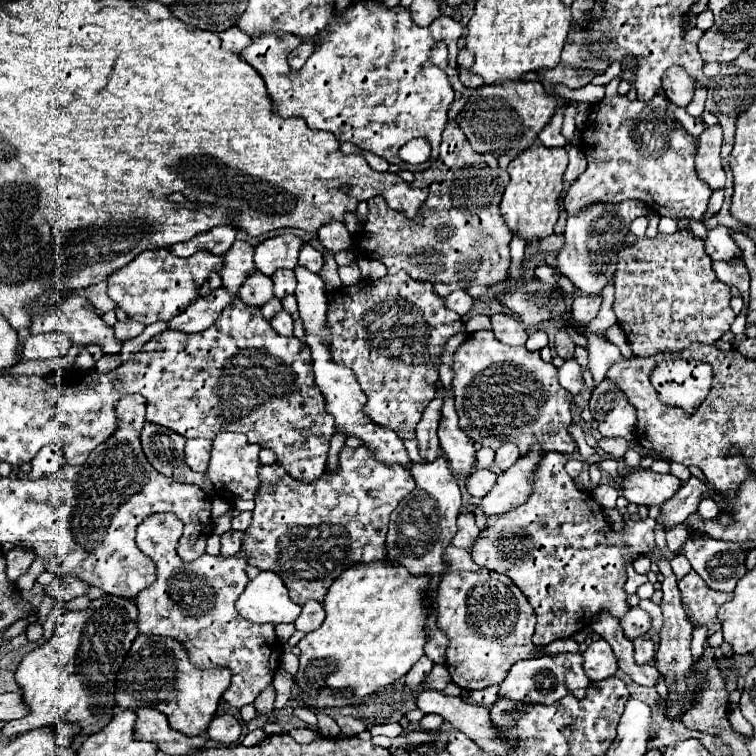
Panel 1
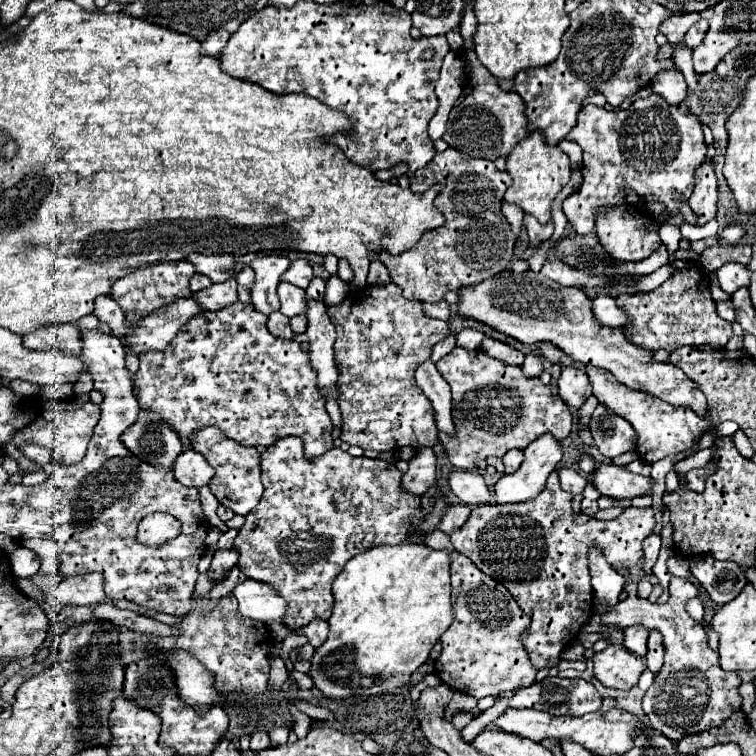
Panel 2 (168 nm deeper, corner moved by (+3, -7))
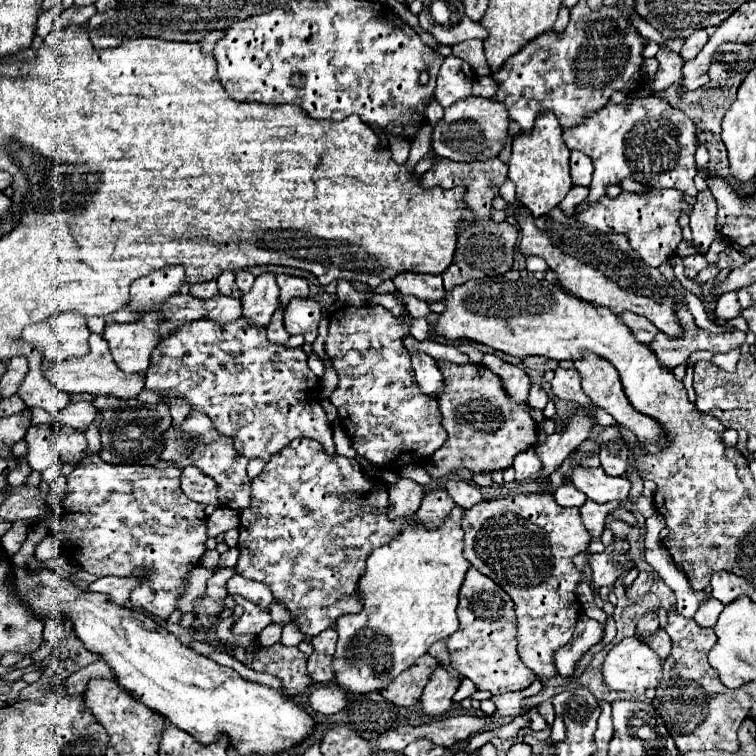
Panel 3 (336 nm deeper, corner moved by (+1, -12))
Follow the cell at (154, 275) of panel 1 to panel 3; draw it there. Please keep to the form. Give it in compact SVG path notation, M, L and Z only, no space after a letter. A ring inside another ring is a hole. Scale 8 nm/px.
M165 266L155 270L153 274L137 278L131 284L131 300L127 308L141 314L157 310L169 296L179 294L185 284L185 270L181 266Z

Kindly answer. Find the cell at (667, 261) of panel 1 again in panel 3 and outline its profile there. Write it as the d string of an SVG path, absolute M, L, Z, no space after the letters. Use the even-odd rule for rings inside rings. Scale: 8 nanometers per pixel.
M687 306L675 310L675 316L683 328L681 336L669 338L669 336L665 336L665 332L657 332L655 340L649 344L649 348L661 360L661 364L665 364L665 368L669 368L669 370L673 370L677 364L685 364L687 358L697 350L709 350L713 354L729 352L729 350L739 348L745 342L745 332L741 332L741 330L713 334L709 330L699 328Z

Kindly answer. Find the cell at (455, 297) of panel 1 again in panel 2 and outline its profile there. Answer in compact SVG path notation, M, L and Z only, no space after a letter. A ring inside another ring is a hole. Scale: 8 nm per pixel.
M439 301L439 303L423 303L423 313L425 315L431 315L433 319L443 319L447 321L451 311L449 311L449 305L445 301Z

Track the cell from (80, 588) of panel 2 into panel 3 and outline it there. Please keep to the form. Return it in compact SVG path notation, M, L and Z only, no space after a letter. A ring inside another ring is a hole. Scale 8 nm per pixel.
M103 576L95 582L87 584L87 592L101 592L107 594L109 600L117 606L129 608L129 592L137 586L137 578L117 578L117 576Z

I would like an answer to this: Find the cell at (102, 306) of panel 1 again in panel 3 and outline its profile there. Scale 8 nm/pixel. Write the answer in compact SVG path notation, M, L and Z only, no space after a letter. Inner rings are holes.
M149 312L137 322L107 322L103 336L109 342L115 364L125 372L147 370L153 348L161 342L159 326L165 324L161 312Z

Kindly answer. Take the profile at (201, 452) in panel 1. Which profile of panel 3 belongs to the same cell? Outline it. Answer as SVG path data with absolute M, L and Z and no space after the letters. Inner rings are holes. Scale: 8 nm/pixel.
M185 466L183 468L181 488L189 498L193 498L201 504L215 504L215 506L219 504L217 502L217 484L215 484L215 480L205 476L195 466Z

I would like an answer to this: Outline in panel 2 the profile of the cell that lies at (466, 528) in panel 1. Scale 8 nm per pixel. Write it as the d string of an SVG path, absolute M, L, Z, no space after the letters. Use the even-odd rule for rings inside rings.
M457 503L457 505L451 505L447 507L447 515L443 515L443 523L439 523L439 529L447 535L451 535L451 531L459 525L463 525L469 517L469 511L471 507L469 505L463 505L463 503Z

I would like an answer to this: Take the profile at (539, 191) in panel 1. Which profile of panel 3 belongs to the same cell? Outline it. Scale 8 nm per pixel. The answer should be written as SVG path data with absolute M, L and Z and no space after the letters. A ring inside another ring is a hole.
M543 112L543 116L535 120L531 134L515 136L509 160L509 180L517 188L519 202L527 206L533 216L545 216L573 188L569 174L569 148L561 138L561 126L557 124L553 112Z

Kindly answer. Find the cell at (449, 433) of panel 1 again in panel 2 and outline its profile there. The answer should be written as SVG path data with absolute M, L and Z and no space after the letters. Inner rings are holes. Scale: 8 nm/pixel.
M431 359L423 361L415 369L415 383L421 387L421 391L433 403L439 431L453 435L455 429L453 429L453 421L451 421L451 389Z

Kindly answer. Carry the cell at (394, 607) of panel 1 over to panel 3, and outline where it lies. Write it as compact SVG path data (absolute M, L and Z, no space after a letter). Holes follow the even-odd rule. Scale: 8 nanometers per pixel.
M455 508L445 524L437 530L429 530L421 524L405 528L397 540L377 548L365 562L365 572L357 584L357 596L363 602L363 610L359 614L345 614L337 620L337 648L331 662L331 670L335 672L335 682L339 688L351 694L369 694L381 692L387 688L395 676L403 670L409 670L417 658L427 654L429 646L437 640L449 638L459 622L457 622L457 594L463 582L463 576L469 568L469 562L463 558L463 530L461 516L463 508Z

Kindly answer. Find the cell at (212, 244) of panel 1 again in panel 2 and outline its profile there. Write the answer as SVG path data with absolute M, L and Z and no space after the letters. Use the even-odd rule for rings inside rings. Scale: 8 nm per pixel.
M191 253L187 257L187 261L191 261L195 265L197 273L207 275L213 283L225 283L227 279L231 279L233 265L235 265L233 255L199 255L199 253Z

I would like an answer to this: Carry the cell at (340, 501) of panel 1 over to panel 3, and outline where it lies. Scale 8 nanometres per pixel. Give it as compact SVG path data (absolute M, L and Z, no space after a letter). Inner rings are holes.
M297 438L281 452L273 454L263 472L253 478L253 504L241 512L241 534L237 548L241 552L235 566L237 574L253 578L271 588L275 602L291 612L291 620L307 636L317 636L327 628L335 628L335 620L343 614L361 610L361 602L353 596L357 576L365 568L365 556L375 548L397 538L413 518L389 520L387 488L369 478L357 460L345 456L329 456L313 438Z

